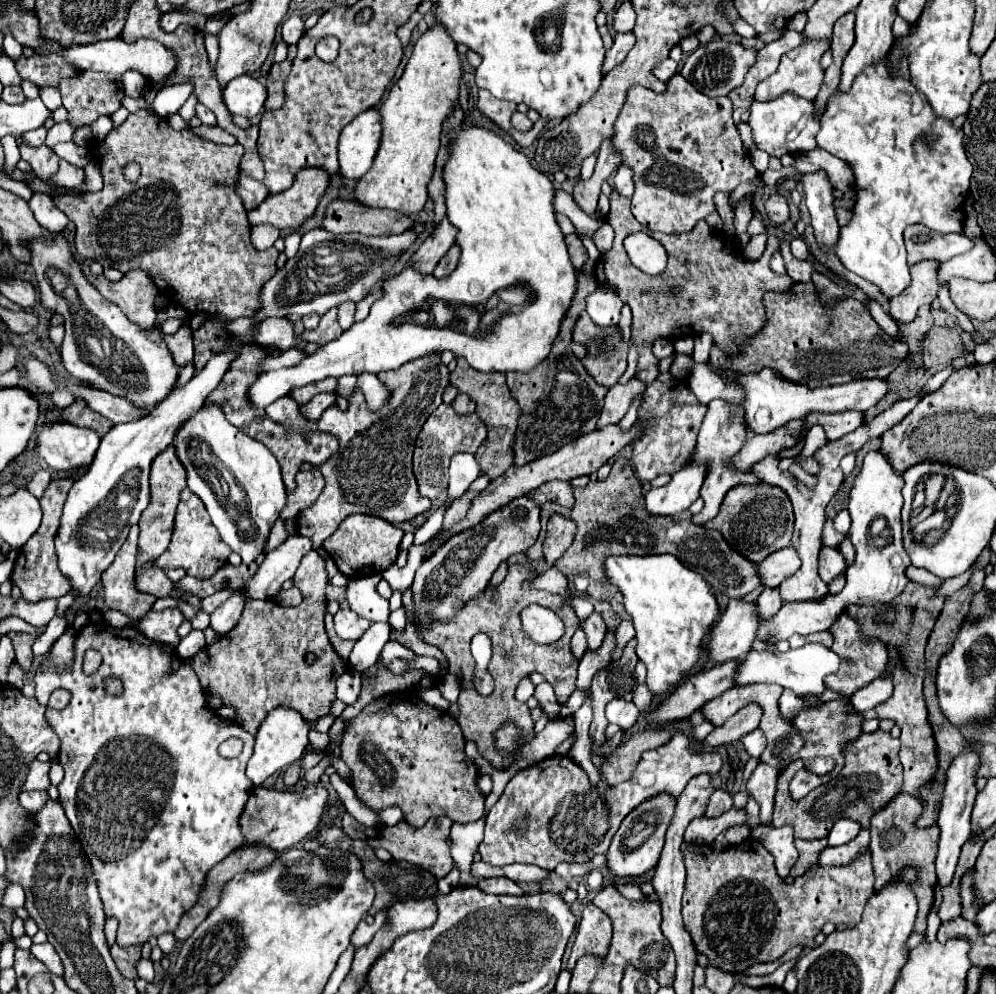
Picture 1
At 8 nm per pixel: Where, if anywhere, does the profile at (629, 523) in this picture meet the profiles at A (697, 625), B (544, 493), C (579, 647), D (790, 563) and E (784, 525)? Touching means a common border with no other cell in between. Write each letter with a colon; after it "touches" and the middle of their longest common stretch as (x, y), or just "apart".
A: touches (660, 553)
B: touches (561, 504)
C: apart
D: touches (759, 575)
E: touches (730, 545)

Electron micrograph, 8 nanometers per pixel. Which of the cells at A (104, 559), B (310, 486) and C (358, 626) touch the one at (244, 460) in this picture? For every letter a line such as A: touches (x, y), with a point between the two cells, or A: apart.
A: touches (185, 421)
B: touches (284, 505)
C: apart

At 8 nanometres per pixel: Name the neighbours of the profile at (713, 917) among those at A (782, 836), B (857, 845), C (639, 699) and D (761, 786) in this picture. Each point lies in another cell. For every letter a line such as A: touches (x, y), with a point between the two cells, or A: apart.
A: touches (770, 854)
B: touches (845, 864)
C: apart
D: apart

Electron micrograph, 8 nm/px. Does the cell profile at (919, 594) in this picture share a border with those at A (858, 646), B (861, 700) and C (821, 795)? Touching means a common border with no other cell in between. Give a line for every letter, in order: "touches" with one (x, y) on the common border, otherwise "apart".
A: touches (871, 636)
B: touches (893, 690)
C: touches (900, 764)

